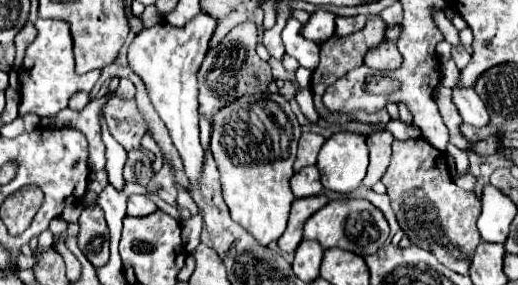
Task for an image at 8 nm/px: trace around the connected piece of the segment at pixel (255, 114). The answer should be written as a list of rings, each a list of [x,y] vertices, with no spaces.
[[[270,92],[244,94],[214,114],[210,150],[212,150],[212,156],[220,170],[224,202],[230,208],[232,220],[242,224],[262,246],[276,242],[282,236],[282,232],[286,230],[290,204],[294,200],[294,194],[290,190],[290,178],[294,174],[292,164],[296,160],[296,146],[298,146],[300,134],[302,132],[300,132],[296,114],[292,112],[288,100],[282,94],[270,94]]]

